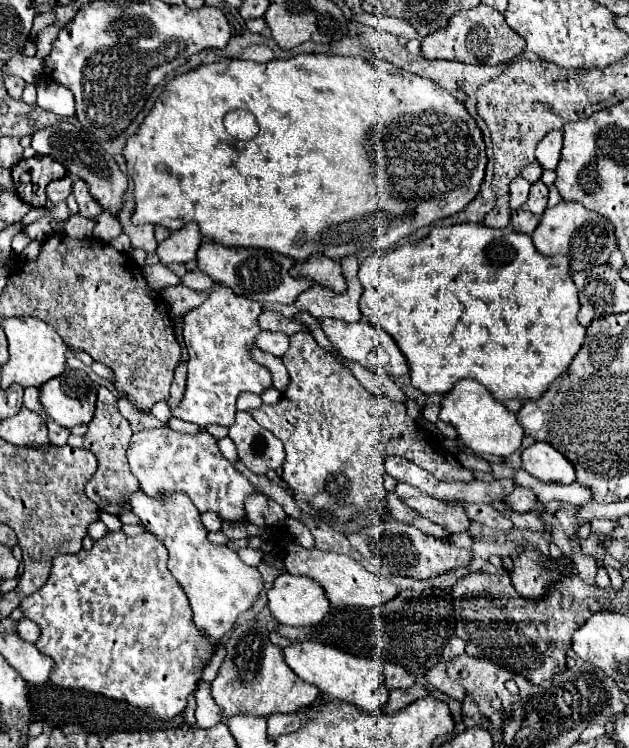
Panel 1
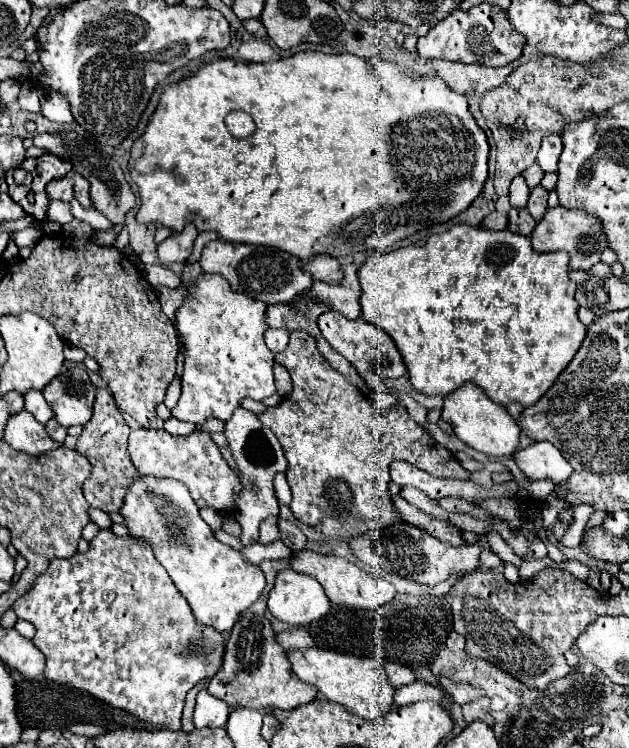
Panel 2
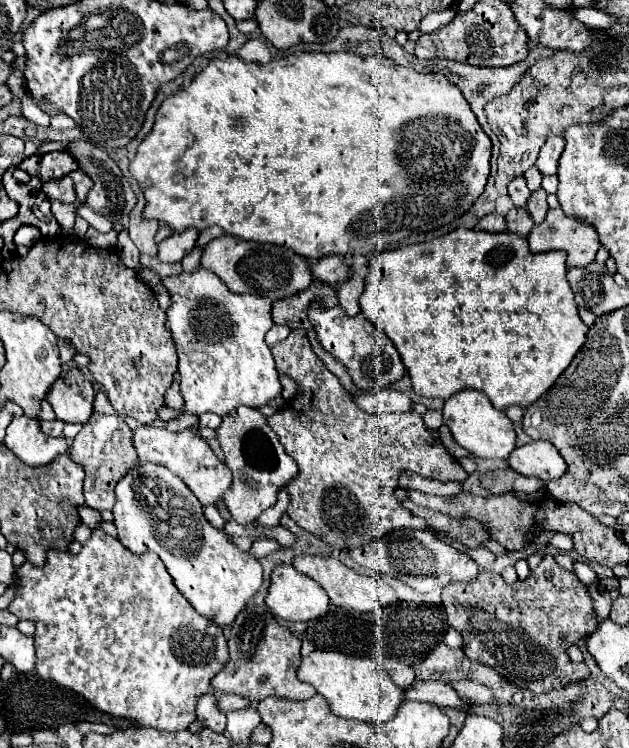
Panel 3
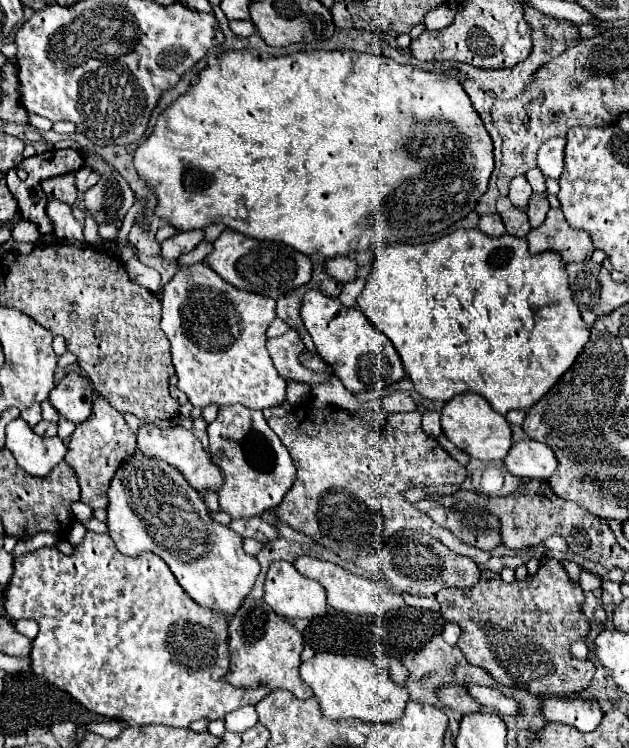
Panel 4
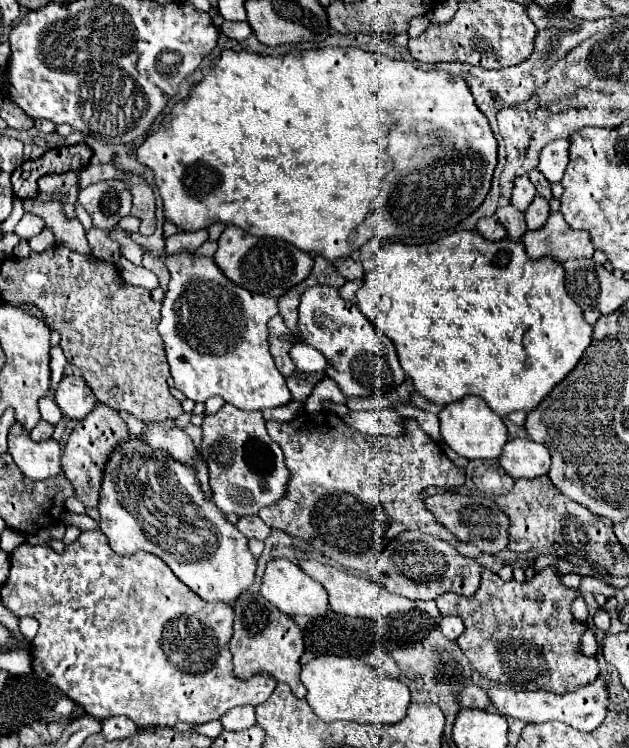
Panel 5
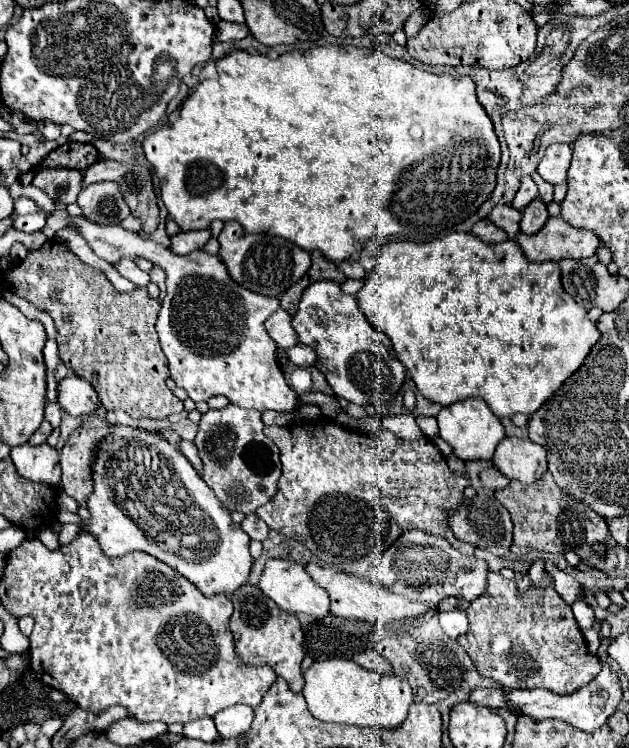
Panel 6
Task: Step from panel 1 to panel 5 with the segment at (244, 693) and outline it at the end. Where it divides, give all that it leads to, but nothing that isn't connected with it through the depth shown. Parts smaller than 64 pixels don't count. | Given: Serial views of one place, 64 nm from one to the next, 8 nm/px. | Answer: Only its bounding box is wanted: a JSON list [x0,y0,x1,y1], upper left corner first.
[230,592,306,698]

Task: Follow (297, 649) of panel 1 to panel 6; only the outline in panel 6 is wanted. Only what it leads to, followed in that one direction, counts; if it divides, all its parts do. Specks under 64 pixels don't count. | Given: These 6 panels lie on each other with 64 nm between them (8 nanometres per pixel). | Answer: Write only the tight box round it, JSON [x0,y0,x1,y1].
[302,658,412,728]

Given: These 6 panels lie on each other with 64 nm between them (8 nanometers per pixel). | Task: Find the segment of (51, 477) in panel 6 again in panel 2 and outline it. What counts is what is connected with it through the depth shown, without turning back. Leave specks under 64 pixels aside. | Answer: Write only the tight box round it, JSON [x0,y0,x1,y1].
[4,410,60,456]

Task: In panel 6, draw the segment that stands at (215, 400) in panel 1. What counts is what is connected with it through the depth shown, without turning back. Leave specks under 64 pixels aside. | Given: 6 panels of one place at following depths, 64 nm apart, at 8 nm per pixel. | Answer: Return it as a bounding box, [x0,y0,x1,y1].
[68,218,298,412]

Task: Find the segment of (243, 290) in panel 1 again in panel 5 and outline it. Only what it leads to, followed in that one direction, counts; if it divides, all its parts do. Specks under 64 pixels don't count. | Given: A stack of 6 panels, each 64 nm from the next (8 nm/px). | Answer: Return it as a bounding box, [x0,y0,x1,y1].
[214,226,314,298]

